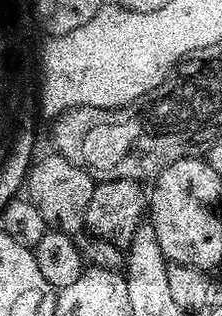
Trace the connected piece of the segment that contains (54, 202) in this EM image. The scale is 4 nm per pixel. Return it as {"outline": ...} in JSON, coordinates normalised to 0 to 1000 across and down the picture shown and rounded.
{"outline":[[[230,487],[194,506],[158,503],[135,522],[108,579],[113,617],[180,665],[212,725],[248,734],[365,737],[387,715],[396,639],[414,639],[414,601],[432,573],[383,544],[365,519],[333,519],[306,500]]]}

